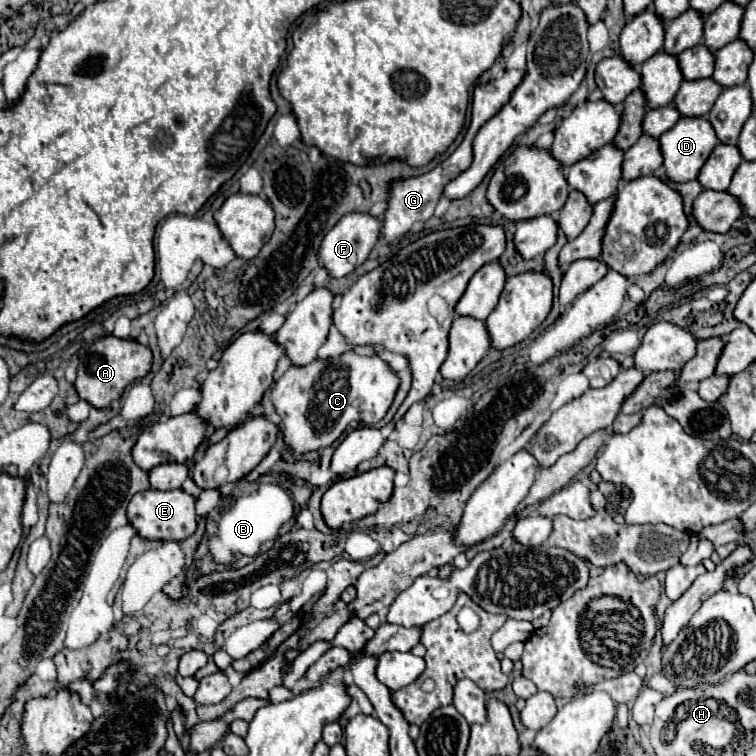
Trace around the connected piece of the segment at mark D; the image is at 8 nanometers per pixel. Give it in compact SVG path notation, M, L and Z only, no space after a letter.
M680 117L678 123L674 125L674 129L666 131L660 139L660 153L664 157L664 169L666 169L666 177L674 183L686 183L698 177L700 167L704 165L706 157L712 153L712 149L718 145L718 139L714 137L714 129L710 125L708 119L704 117Z

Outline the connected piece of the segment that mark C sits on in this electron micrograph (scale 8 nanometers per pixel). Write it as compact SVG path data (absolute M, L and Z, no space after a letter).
M346 351L340 357L334 359L316 359L306 367L290 367L272 387L270 401L276 407L276 413L280 415L282 423L282 435L284 443L292 453L304 455L308 451L320 451L324 447L330 447L352 421L360 421L362 425L376 425L386 411L390 409L394 395L398 389L398 377L390 373L390 367L378 357L378 355L356 355L354 351Z

